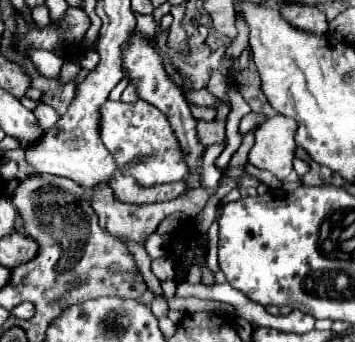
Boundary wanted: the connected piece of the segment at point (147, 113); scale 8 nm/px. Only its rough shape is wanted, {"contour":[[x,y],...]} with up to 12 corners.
{"contour":[[105,101],[101,139],[143,187],[181,181],[185,155],[151,103]]}

